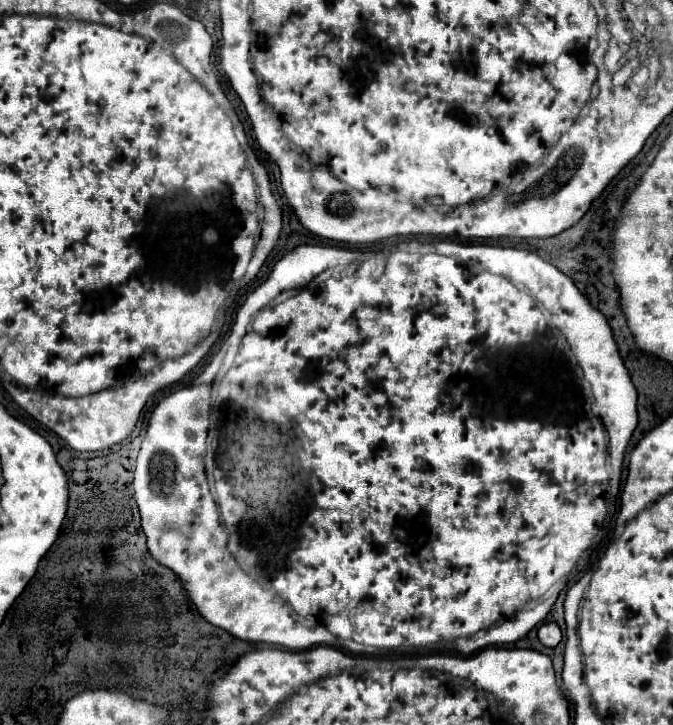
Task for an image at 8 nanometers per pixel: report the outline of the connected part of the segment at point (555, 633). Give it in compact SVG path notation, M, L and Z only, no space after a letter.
M546 622L546 624L542 624L538 628L538 638L540 638L540 642L544 646L552 648L552 646L556 646L562 640L562 632L560 632L560 628L554 622Z

